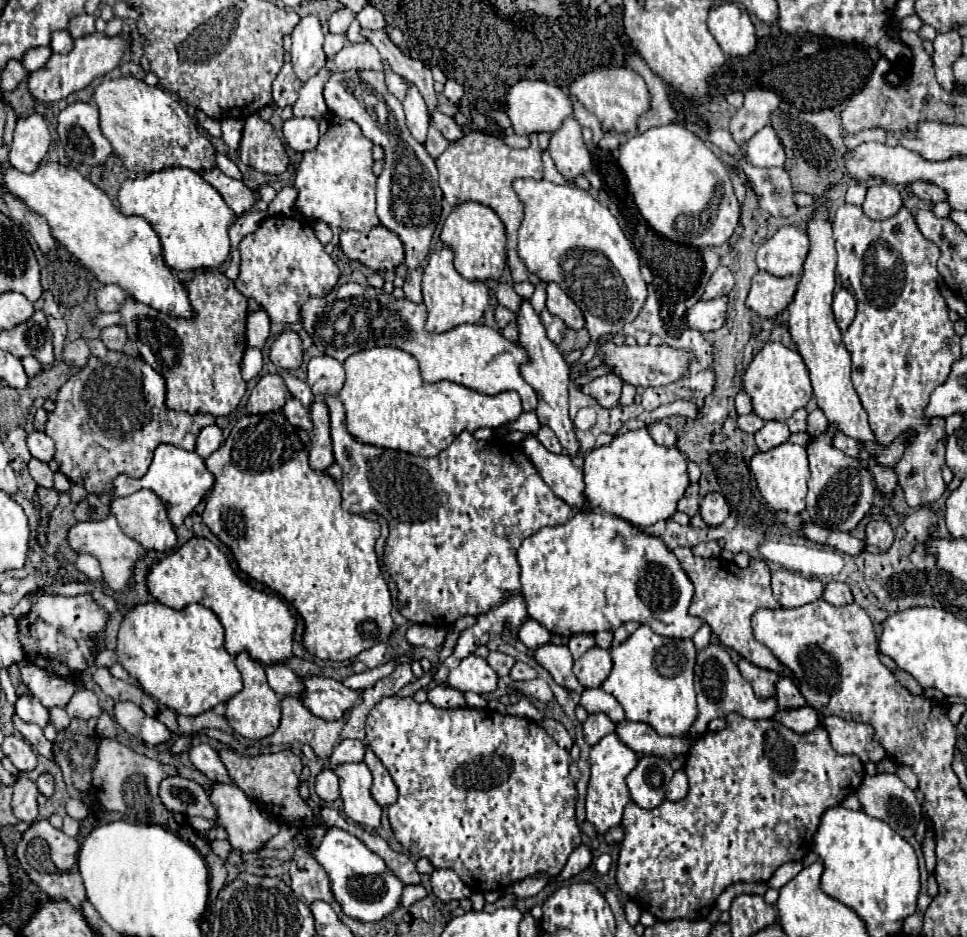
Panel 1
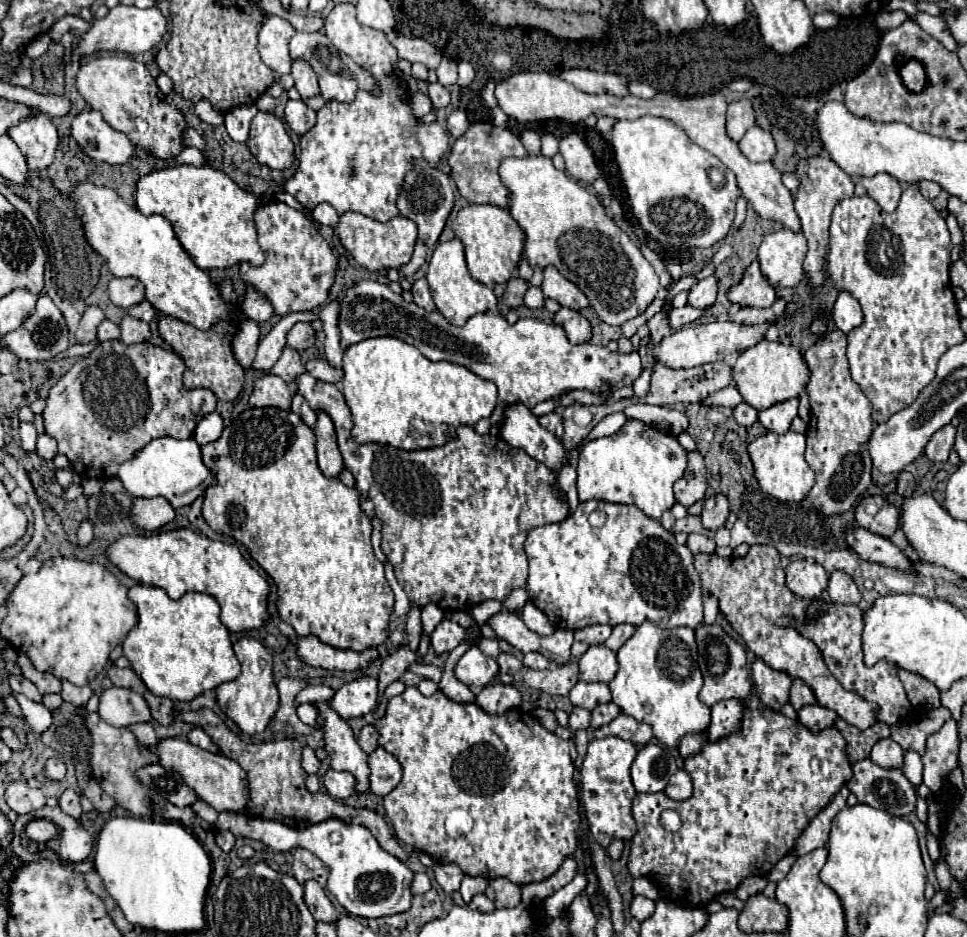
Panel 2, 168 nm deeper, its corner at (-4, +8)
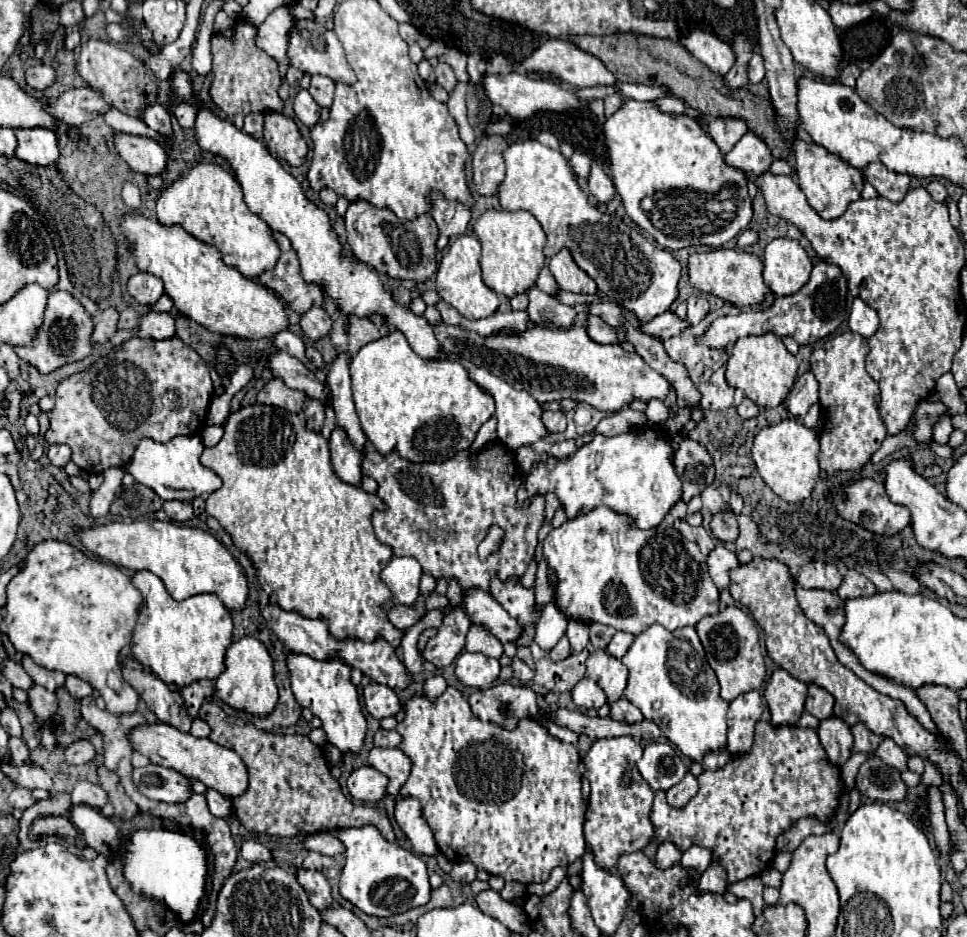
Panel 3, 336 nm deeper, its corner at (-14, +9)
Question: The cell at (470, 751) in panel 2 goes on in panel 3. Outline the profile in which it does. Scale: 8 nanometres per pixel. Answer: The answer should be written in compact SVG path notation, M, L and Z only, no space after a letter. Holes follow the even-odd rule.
M448 687L444 691L444 695L436 701L436 703L430 703L428 699L424 699L422 695L418 697L412 697L408 703L406 703L406 711L404 711L404 719L398 723L396 731L402 735L402 743L400 743L400 749L404 755L410 757L412 761L412 771L410 771L410 777L408 781L402 785L400 789L400 795L402 797L416 797L420 799L422 803L422 813L424 813L424 819L428 821L434 837L436 837L436 843L438 843L438 849L452 861L452 863L462 863L462 861L470 861L474 863L478 869L484 869L488 871L490 875L500 875L504 881L516 881L516 883L522 883L522 885L528 885L528 883L542 883L548 879L550 871L554 867L566 867L570 863L574 863L576 859L580 859L584 853L586 853L586 841L584 841L584 835L582 835L582 815L586 811L586 801L582 797L582 785L580 785L580 755L576 751L574 745L570 743L564 743L564 741L558 741L558 739L552 739L546 729L536 721L536 719L522 719L518 723L518 727L514 731L506 731L494 723L486 723L486 721L480 721L478 717L472 715L470 711L470 705L466 701L466 697L456 689L456 687Z

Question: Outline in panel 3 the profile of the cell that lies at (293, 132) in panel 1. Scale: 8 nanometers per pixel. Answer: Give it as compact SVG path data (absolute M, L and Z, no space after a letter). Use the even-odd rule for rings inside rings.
M300 89L298 95L294 97L294 113L304 125L308 125L308 127L316 125L316 121L320 117L320 107L306 89Z

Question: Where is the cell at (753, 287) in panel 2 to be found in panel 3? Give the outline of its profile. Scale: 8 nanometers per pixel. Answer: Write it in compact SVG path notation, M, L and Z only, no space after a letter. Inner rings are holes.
M712 249L706 253L692 253L688 257L688 281L694 289L720 297L738 307L760 303L768 293L768 287L762 279L762 261L752 253L736 249Z

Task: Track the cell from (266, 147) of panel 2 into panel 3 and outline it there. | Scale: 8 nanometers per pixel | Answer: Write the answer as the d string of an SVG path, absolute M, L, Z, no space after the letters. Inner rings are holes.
M282 113L264 115L264 143L270 147L274 157L284 159L294 167L300 167L306 161L308 145L302 139L296 123Z

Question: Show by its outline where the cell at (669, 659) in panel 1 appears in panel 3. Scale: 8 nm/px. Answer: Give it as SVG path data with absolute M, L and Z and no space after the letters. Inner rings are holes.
M652 625L640 633L630 645L628 653L622 657L622 663L628 667L628 685L624 697L642 711L645 719L654 721L662 733L676 743L676 747L690 757L692 761L702 763L708 751L726 749L726 711L728 703L720 697L720 687L716 673L706 661L702 643L694 627L682 627L676 631L666 631L662 625Z

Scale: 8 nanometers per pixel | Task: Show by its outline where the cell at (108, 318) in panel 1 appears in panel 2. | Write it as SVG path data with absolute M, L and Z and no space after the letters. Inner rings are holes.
M140 302L140 304L136 304L136 306L130 306L128 310L126 310L132 318L138 318L138 320L144 320L144 322L150 322L154 316L156 316L156 310L152 308L152 304L150 302Z

